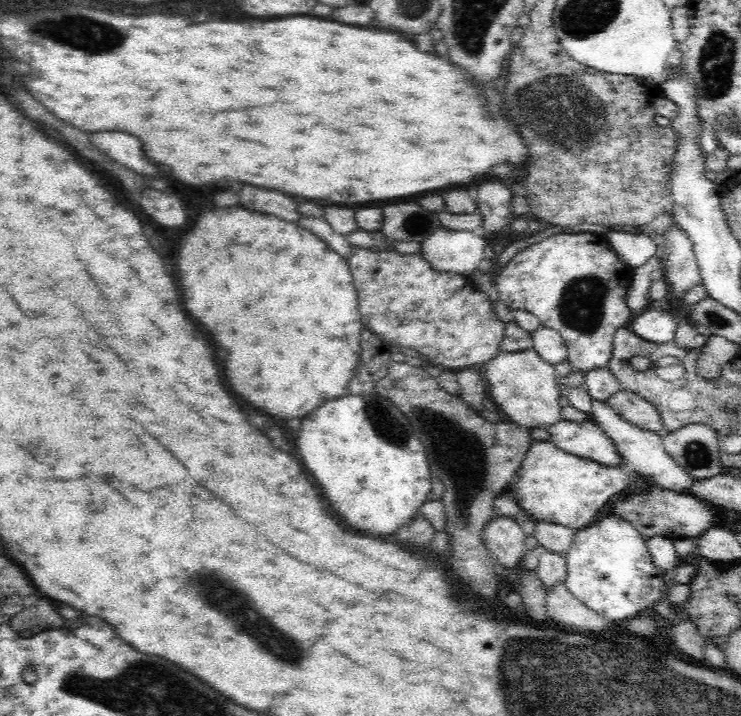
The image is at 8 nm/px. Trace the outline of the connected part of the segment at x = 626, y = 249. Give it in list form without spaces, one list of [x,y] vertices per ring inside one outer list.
[[[608,230],[606,240],[624,264],[632,269],[646,264],[654,255],[660,255],[660,246],[646,233],[628,233]]]

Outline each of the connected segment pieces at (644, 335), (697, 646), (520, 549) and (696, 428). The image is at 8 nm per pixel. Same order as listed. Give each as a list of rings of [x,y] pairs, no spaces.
[[[654,309],[644,310],[632,320],[632,332],[642,339],[654,343],[673,342],[676,336],[678,323],[674,314]]]
[[[689,619],[680,620],[672,625],[672,640],[674,646],[694,662],[706,662],[704,658],[704,638],[699,633],[698,627]]]
[[[495,516],[484,526],[484,542],[497,564],[514,568],[527,552],[524,531],[514,518]]]
[[[691,424],[668,434],[663,446],[674,462],[695,479],[707,479],[722,472],[716,430],[704,424]]]

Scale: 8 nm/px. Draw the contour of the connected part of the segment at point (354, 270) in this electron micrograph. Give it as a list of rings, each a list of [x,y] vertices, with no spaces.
[[[351,243],[350,246],[352,252],[347,261],[358,292],[361,323],[380,341],[415,350],[444,370],[483,369],[485,364],[498,356],[505,336],[505,323],[494,311],[494,302],[486,299],[471,277],[455,272],[438,272],[424,260],[421,252],[402,254],[395,248],[370,250]]]

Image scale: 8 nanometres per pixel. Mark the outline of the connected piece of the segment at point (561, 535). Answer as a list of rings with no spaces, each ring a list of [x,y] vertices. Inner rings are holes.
[[[538,520],[533,532],[538,544],[542,545],[547,551],[564,555],[570,550],[575,534],[576,530],[568,526],[560,526],[545,520]]]

